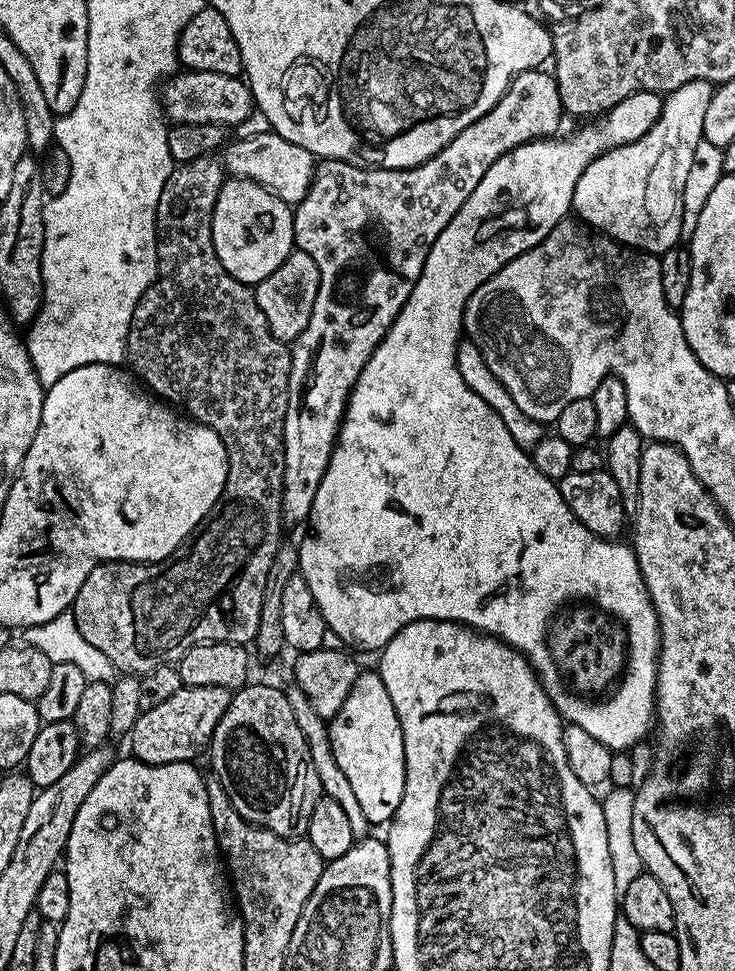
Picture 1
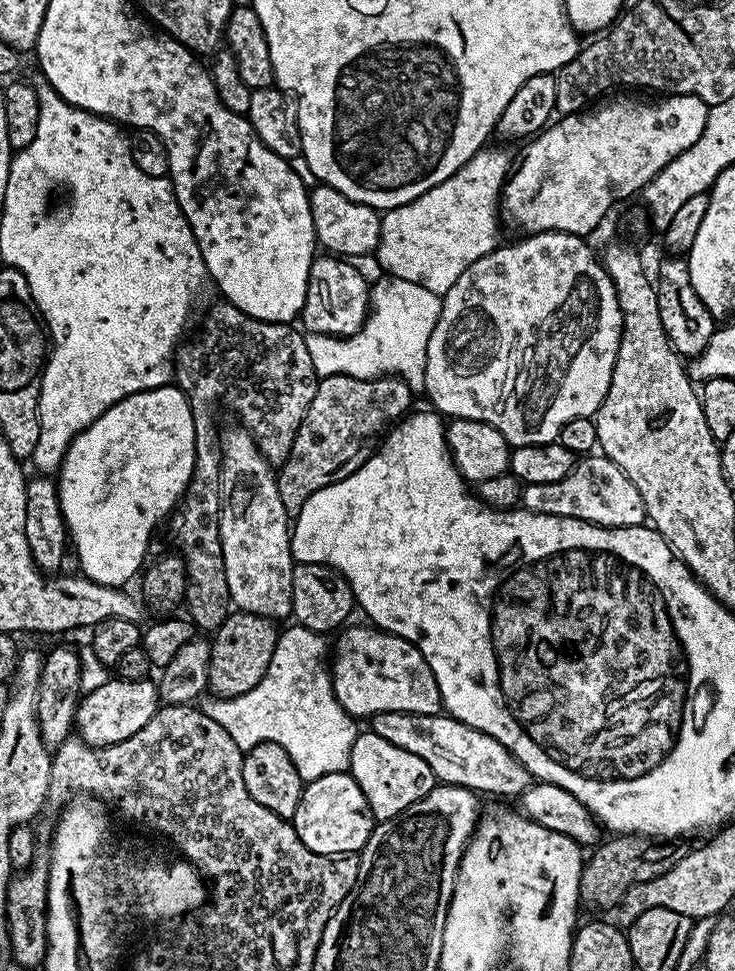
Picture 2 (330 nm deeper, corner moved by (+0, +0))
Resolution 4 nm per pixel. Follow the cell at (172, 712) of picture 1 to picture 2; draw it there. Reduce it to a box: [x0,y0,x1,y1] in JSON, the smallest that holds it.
[208,611,278,698]

